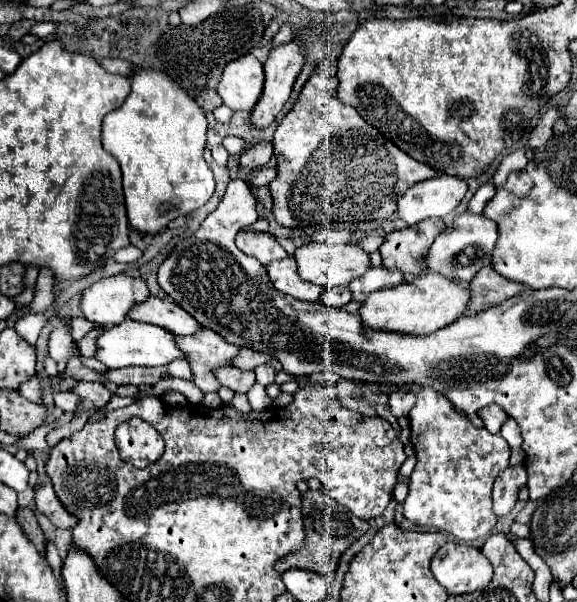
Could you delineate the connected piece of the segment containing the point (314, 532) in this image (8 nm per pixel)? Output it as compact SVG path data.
M313 490L303 494L303 522L305 522L303 550L299 554L291 554L289 558L283 558L283 562L277 562L275 570L279 570L279 572L309 570L309 572L317 572L323 576L333 576L333 572L339 566L341 554L347 548L351 548L351 544L369 530L367 520L361 520L355 514L351 514L345 506L339 506L325 492L313 492Z

